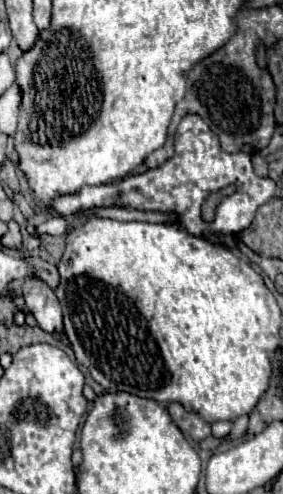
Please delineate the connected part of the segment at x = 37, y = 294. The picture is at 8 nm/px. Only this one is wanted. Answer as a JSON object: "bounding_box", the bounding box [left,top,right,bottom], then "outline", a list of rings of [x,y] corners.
{"bounding_box":[22,278,62,332],"outline":[[[28,278],[22,286],[26,308],[44,332],[62,332],[62,310],[54,290],[40,278]]]}

